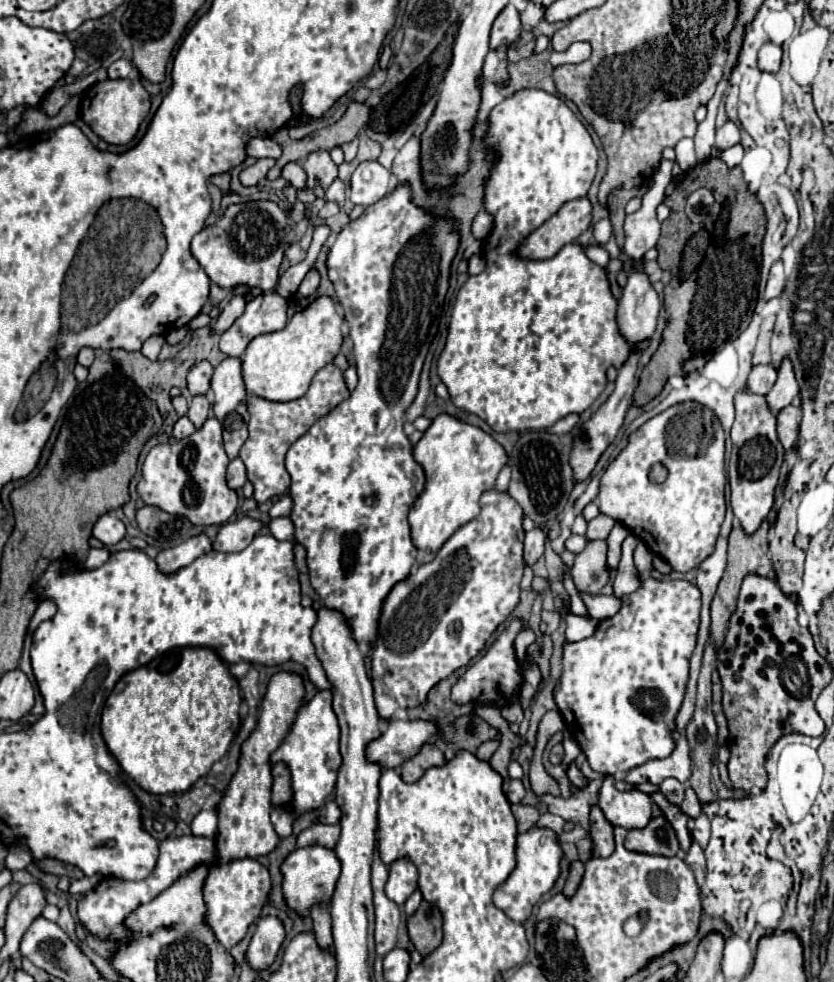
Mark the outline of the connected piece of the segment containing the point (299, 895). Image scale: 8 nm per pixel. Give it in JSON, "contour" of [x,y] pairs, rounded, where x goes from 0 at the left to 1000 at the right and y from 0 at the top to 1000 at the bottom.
{"contour":[[[381,860],[374,863],[362,863],[355,865],[353,869],[345,871],[345,875],[338,881],[338,891],[341,891],[341,913],[343,920],[350,926],[357,926],[360,932],[369,932],[372,924],[381,918],[396,918],[398,907],[403,903],[405,891],[408,891],[408,877],[400,867],[386,865]]]}

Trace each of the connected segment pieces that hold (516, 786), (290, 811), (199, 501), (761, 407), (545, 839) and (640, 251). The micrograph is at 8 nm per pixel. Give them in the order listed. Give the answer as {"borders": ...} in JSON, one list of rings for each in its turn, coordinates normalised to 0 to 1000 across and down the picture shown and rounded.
{"borders":[[[[621,793],[612,795],[612,799],[609,799],[609,816],[612,818],[624,818],[628,810],[631,810],[631,803],[628,803],[626,795],[621,795]]],[[[388,702],[381,704],[374,714],[362,718],[357,724],[355,734],[350,736],[345,748],[341,751],[338,759],[324,769],[324,777],[341,775],[350,789],[350,814],[348,820],[341,822],[341,826],[333,826],[333,820],[326,820],[326,840],[336,854],[343,854],[350,850],[353,836],[374,824],[381,824],[400,805],[403,801],[403,789],[410,779],[408,769],[408,738],[405,730],[398,722],[398,704]]],[[[252,425],[228,445],[216,447],[216,449],[206,449],[206,451],[192,451],[192,453],[187,453],[177,459],[177,463],[173,467],[173,474],[170,474],[170,486],[165,490],[163,502],[173,510],[173,514],[189,516],[199,522],[221,524],[233,535],[266,535],[278,526],[278,522],[285,516],[283,500],[278,500],[271,494],[273,471],[276,471],[276,467],[273,467],[273,463],[269,461],[269,455],[266,455],[266,433],[259,425]]],[[[887,398],[880,404],[882,410],[882,427],[878,433],[878,461],[873,471],[873,488],[875,488],[875,514],[880,526],[894,545],[902,545],[914,531],[921,529],[928,514],[928,498],[935,484],[935,474],[940,469],[940,455],[933,449],[930,441],[930,425],[921,416],[918,406],[914,402],[904,402],[899,398]]],[[[638,842],[631,848],[624,848],[621,850],[619,877],[621,877],[619,885],[614,887],[609,897],[595,905],[592,922],[597,926],[602,926],[614,938],[628,940],[635,934],[638,924],[647,918],[647,913],[652,909],[657,909],[667,901],[667,897],[671,893],[674,863],[671,863],[669,850],[655,842]]],[[[799,162],[791,166],[791,170],[782,180],[782,186],[777,188],[770,201],[770,211],[763,217],[751,219],[751,225],[748,225],[751,245],[748,245],[746,258],[763,268],[772,262],[777,254],[787,249],[791,241],[791,225],[787,223],[787,211],[799,201],[799,188],[806,184],[803,182],[806,168],[808,164],[799,164]]]]}

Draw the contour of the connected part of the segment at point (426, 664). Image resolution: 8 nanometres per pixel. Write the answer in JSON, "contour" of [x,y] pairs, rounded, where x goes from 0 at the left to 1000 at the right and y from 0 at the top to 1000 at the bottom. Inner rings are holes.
{"contour":[[[585,498],[576,506],[576,524],[552,537],[523,563],[520,571],[504,575],[496,586],[480,592],[460,612],[453,651],[446,659],[446,700],[456,730],[468,732],[477,720],[496,720],[511,714],[513,704],[561,673],[580,659],[592,641],[609,630],[621,614],[626,590],[628,520],[607,500]]]}

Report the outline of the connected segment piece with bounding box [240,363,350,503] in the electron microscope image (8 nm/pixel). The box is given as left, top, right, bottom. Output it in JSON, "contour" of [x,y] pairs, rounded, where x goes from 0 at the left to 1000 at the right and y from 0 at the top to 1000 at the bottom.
{"contour":[[[393,370],[376,382],[376,388],[372,390],[369,400],[355,408],[329,410],[312,404],[297,404],[297,421],[300,421],[297,447],[288,457],[288,467],[295,474],[297,488],[305,494],[305,508],[309,512],[317,512],[329,504],[341,504],[345,500],[348,484],[341,476],[341,465],[348,453],[355,447],[360,447],[374,435],[374,431],[379,431],[384,425],[396,421],[417,402],[420,398],[410,386],[410,378],[400,370]]]}

